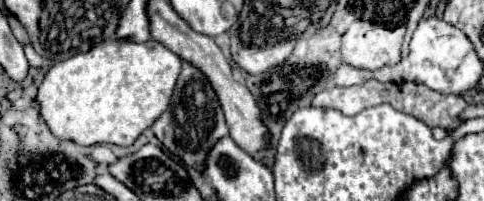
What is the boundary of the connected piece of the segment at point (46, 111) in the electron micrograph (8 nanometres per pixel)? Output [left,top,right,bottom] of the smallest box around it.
[37,39,181,147]

